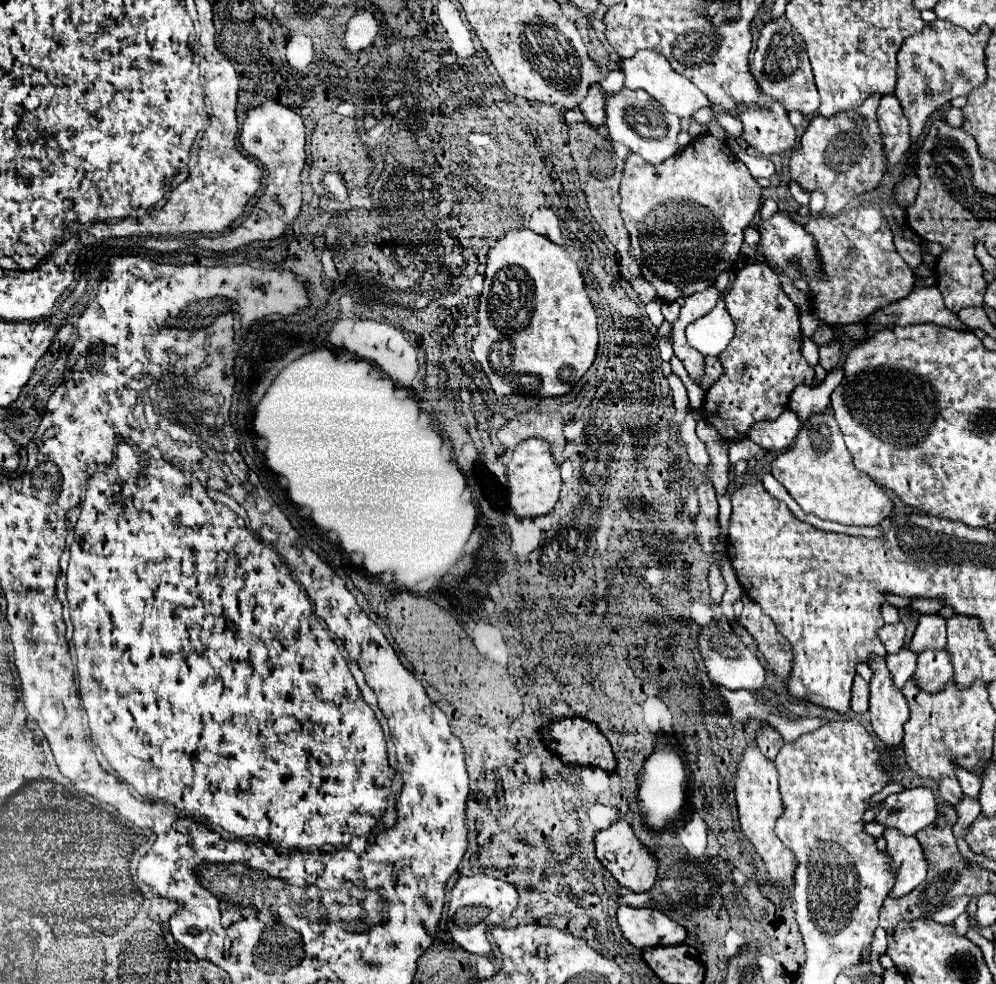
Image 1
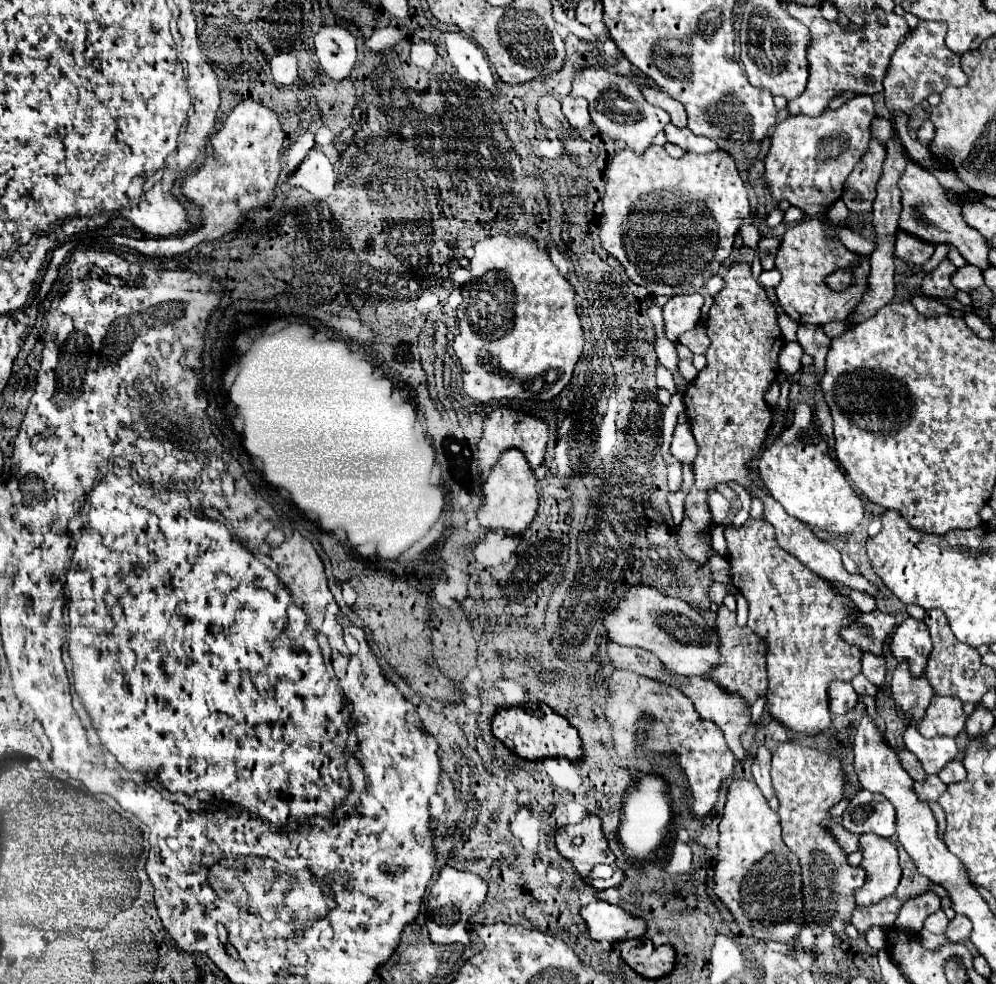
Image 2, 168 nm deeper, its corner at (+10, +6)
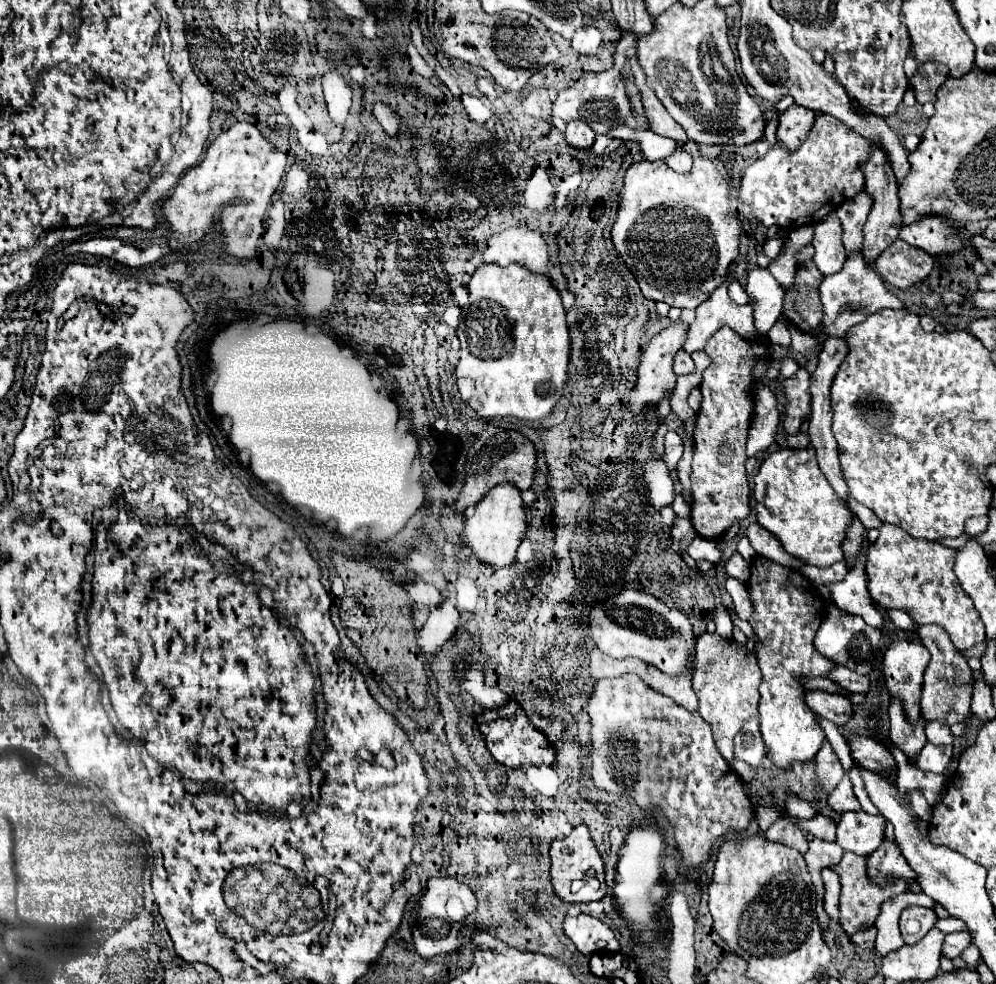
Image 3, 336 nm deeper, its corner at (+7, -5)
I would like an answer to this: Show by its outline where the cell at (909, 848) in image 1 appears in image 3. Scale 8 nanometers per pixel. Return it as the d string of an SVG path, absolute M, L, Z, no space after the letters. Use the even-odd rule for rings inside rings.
M845 853L841 863L833 867L841 875L841 897L839 897L839 911L841 911L841 927L847 931L847 935L853 935L861 929L873 927L877 915L881 913L881 903L887 899L895 899L901 893L907 891L905 879L893 879L887 885L877 885L867 875L867 857L857 853Z

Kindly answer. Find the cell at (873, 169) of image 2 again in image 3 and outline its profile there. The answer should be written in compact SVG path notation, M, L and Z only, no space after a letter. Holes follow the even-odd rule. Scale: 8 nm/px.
M863 189L859 195L839 205L839 209L835 211L843 225L843 245L847 253L863 247L863 225L867 221L867 215L871 213L871 207L873 197Z

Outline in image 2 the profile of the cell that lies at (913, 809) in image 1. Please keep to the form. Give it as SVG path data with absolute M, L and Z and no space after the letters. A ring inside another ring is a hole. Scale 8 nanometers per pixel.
M858 790L842 814L842 826L854 834L872 832L890 838L894 834L894 824L894 806L882 794L872 794L868 790Z

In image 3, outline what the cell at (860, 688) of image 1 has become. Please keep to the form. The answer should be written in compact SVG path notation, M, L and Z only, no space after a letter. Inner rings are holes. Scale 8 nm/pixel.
M811 691L809 697L809 707L823 719L829 719L837 727L847 725L847 721L853 717L853 705L847 697L827 693L827 691Z

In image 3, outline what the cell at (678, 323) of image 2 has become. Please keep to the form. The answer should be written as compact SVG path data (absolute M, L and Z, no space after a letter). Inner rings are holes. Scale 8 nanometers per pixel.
M677 319L675 323L671 323L667 329L663 329L661 333L657 333L657 335L649 341L649 345L647 345L643 357L641 357L641 365L639 365L639 369L637 369L639 381L637 381L637 389L631 393L629 411L641 413L645 407L655 407L655 405L661 401L663 393L675 385L673 357L675 357L675 353L685 345L687 333L689 333L689 323Z

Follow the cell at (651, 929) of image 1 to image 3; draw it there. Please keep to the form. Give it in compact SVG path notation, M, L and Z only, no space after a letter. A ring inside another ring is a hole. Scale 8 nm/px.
M591 915L567 917L563 929L583 955L593 955L597 951L619 951L619 941L611 927Z

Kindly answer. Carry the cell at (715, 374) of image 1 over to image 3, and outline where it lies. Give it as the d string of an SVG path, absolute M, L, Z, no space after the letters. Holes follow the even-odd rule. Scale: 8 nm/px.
M683 349L675 355L675 363L673 363L673 371L675 375L689 375L695 371L695 363L691 359L689 353L685 353Z

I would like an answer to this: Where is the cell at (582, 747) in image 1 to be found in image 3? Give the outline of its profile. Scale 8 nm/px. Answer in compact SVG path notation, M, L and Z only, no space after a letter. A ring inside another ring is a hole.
M509 701L501 709L493 711L483 711L477 717L479 729L485 735L487 749L491 755L503 763L505 767L525 767L525 765L553 765L557 761L557 751L555 745L539 731L533 727L529 717L525 715L523 707L517 701Z

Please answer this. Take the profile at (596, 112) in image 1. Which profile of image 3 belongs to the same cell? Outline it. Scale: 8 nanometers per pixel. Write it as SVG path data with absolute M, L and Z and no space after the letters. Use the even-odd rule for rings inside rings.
M569 121L565 129L565 139L575 149L589 149L595 141L595 133L585 121Z

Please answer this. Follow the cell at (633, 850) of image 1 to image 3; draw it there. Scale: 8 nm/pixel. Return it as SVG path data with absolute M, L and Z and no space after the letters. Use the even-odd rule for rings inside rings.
M579 825L565 839L553 841L549 855L555 893L563 901L569 901L573 881L591 875L591 869L595 869L595 877L605 881L605 865L589 835L587 825Z

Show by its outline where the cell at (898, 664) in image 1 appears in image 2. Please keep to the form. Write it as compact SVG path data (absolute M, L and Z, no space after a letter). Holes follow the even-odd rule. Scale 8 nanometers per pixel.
M864 654L862 656L862 674L876 686L884 684L886 678L886 660L882 656Z

